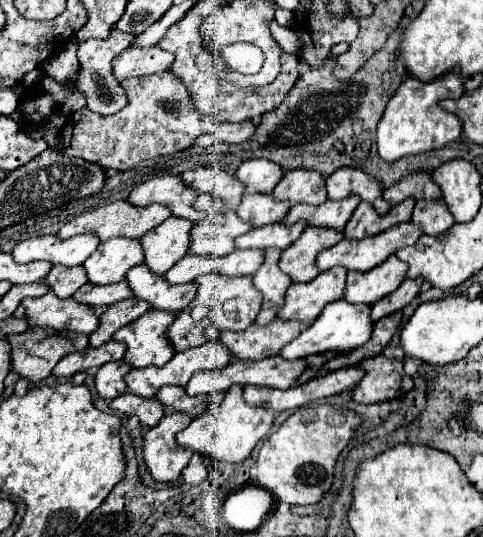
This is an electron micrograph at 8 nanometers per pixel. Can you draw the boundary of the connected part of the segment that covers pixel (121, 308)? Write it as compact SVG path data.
M129 297L125 301L119 301L117 305L111 305L103 315L101 315L101 325L95 333L89 335L89 343L93 347L99 347L103 343L107 343L113 333L121 327L125 327L127 323L139 319L147 309L151 309L151 305L147 301L137 301L137 297Z

